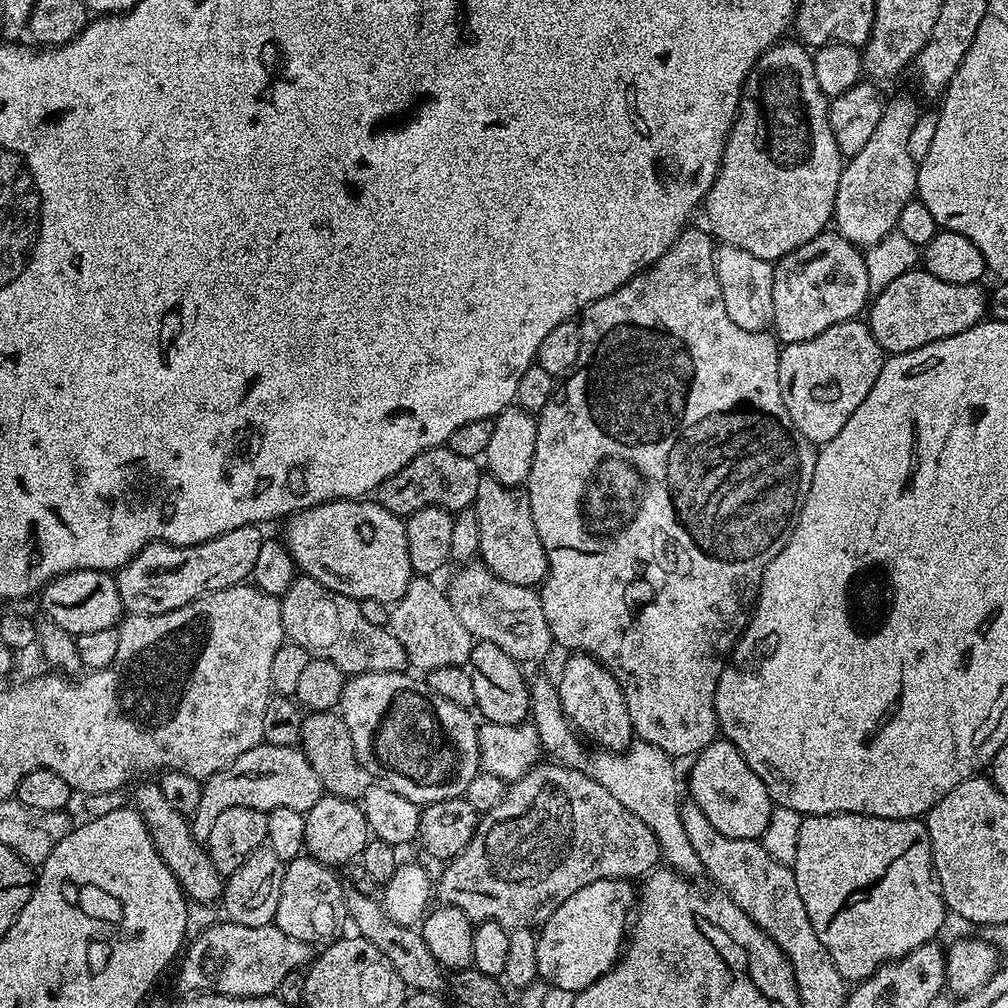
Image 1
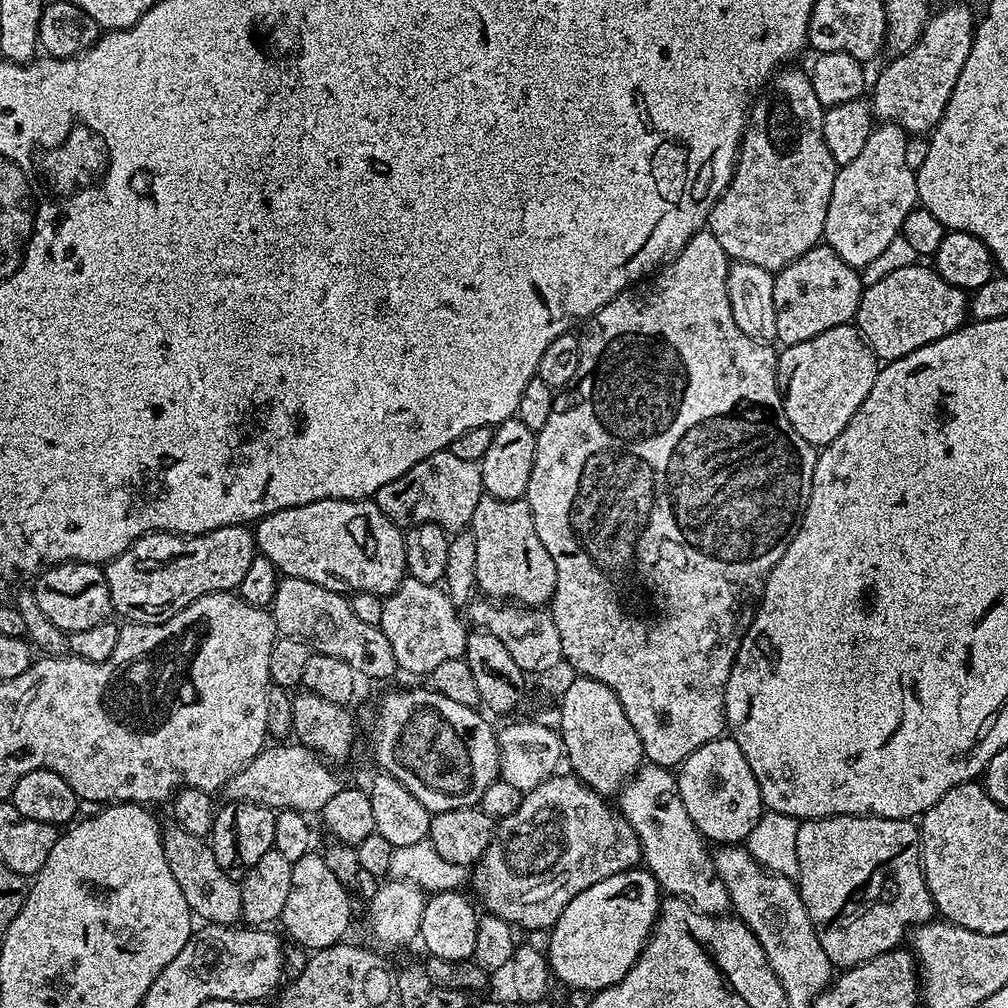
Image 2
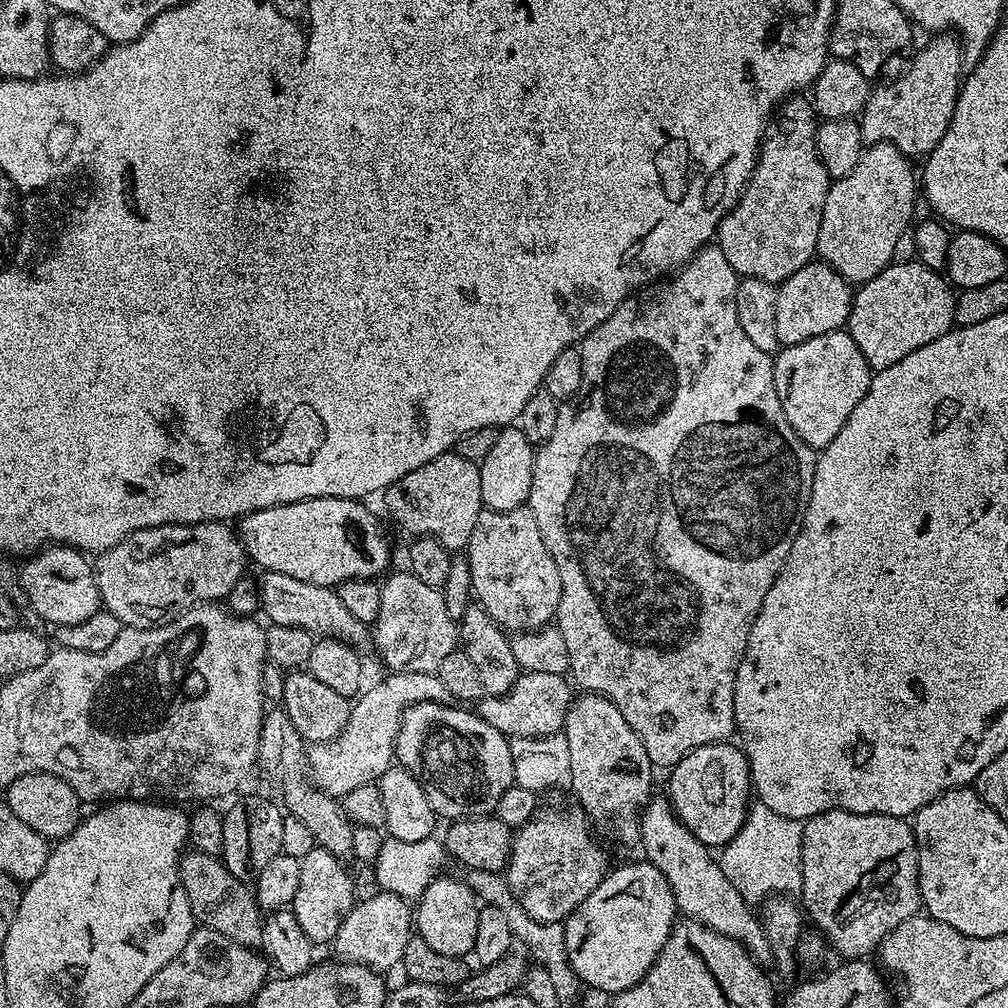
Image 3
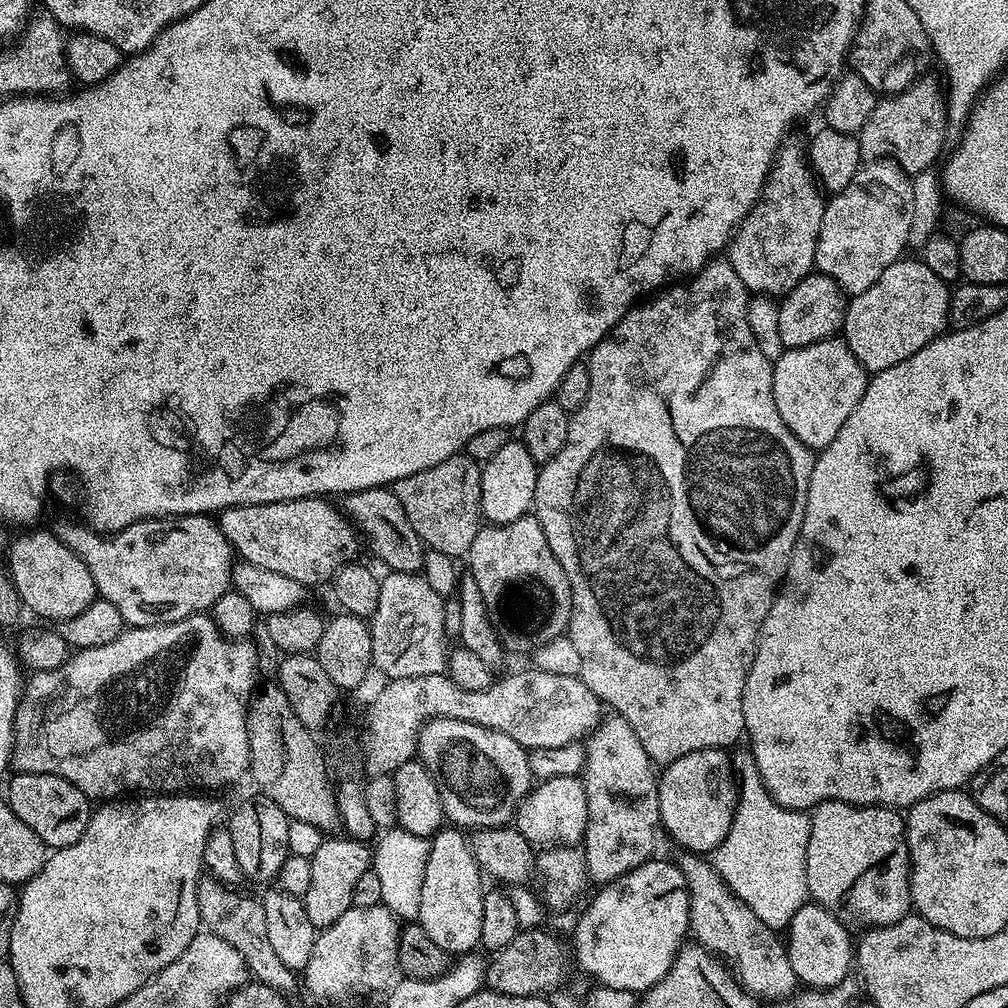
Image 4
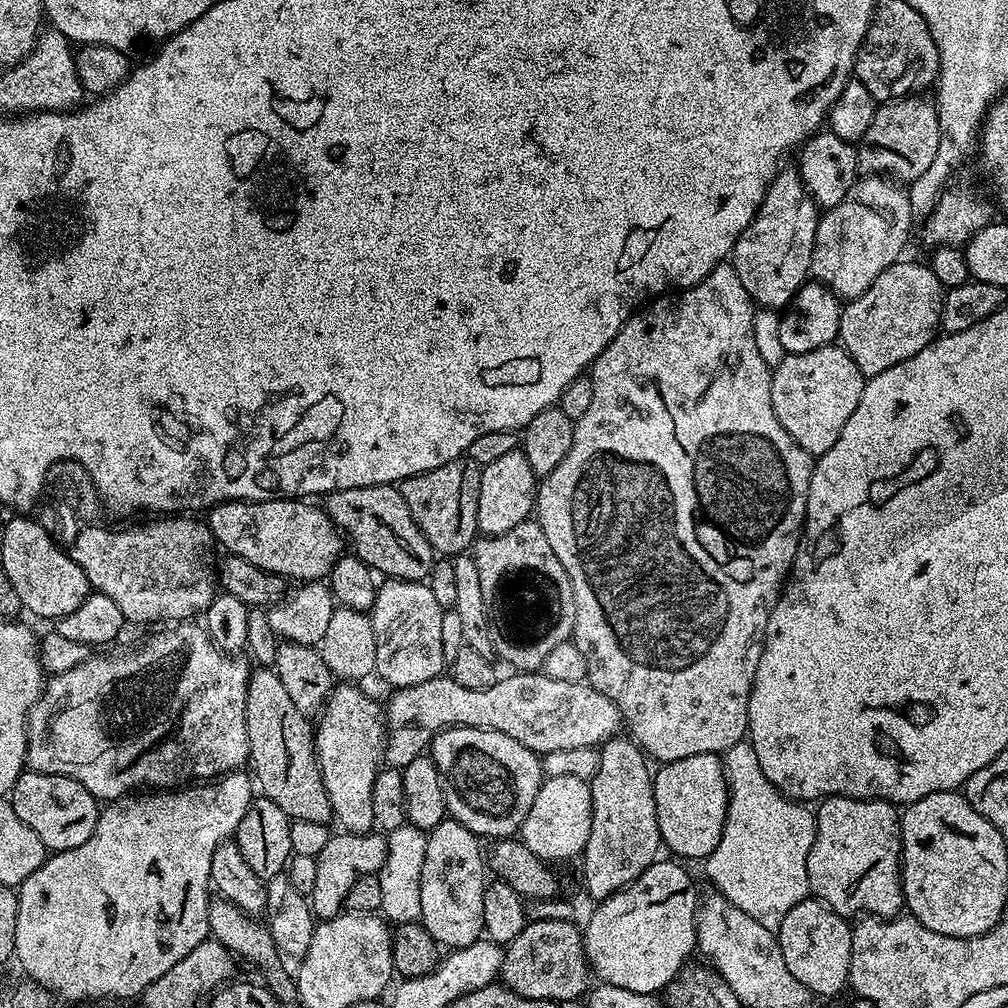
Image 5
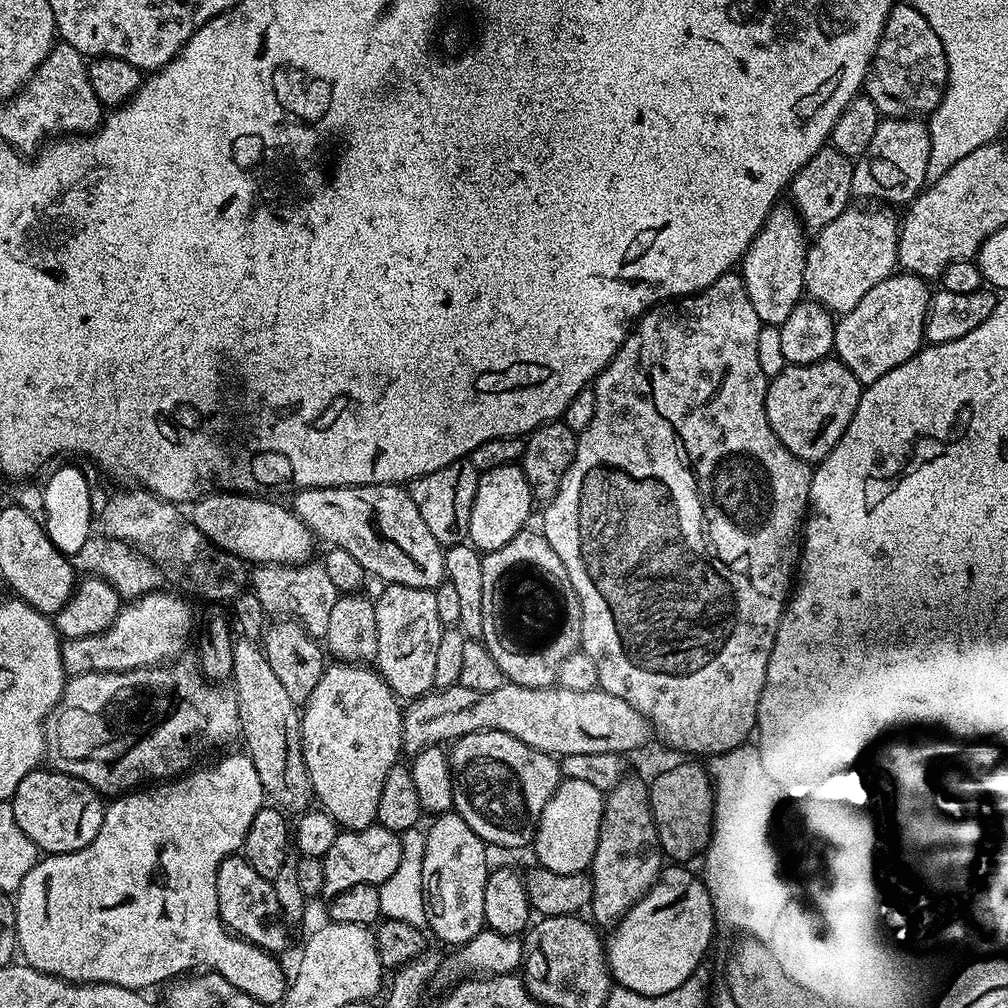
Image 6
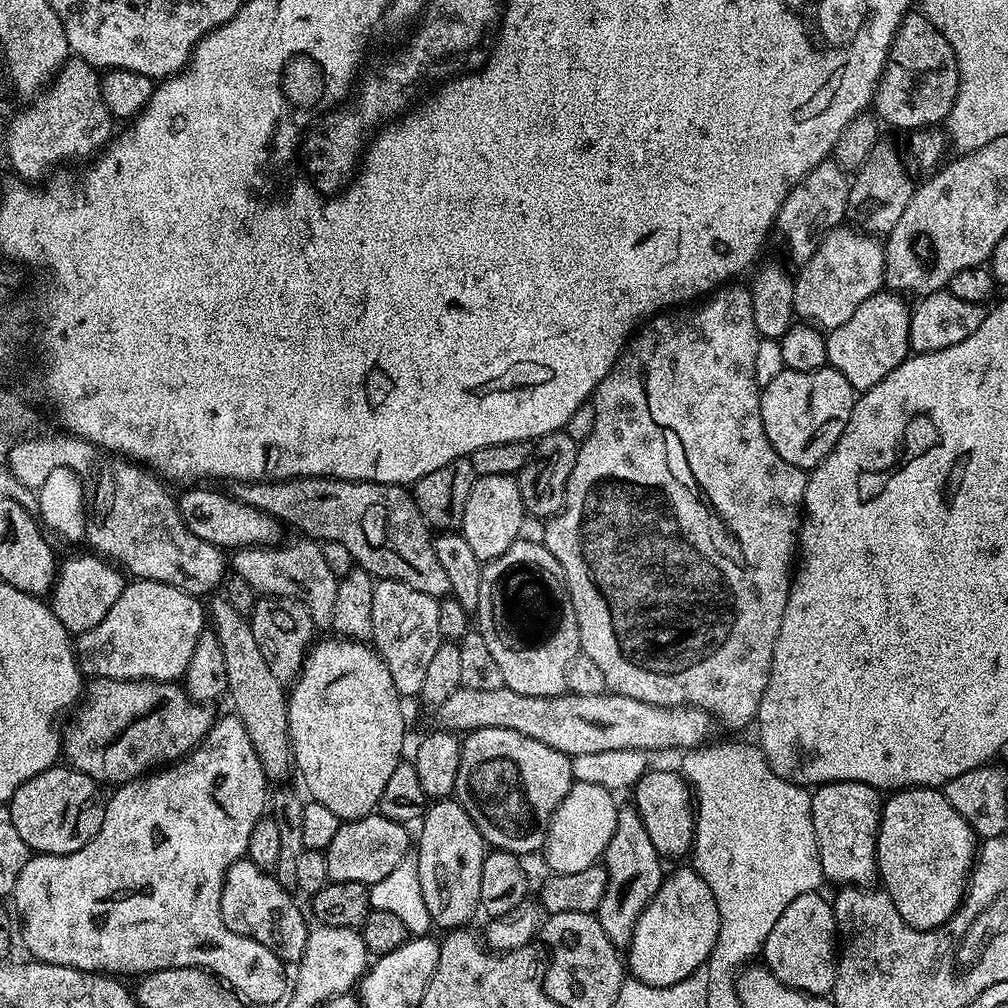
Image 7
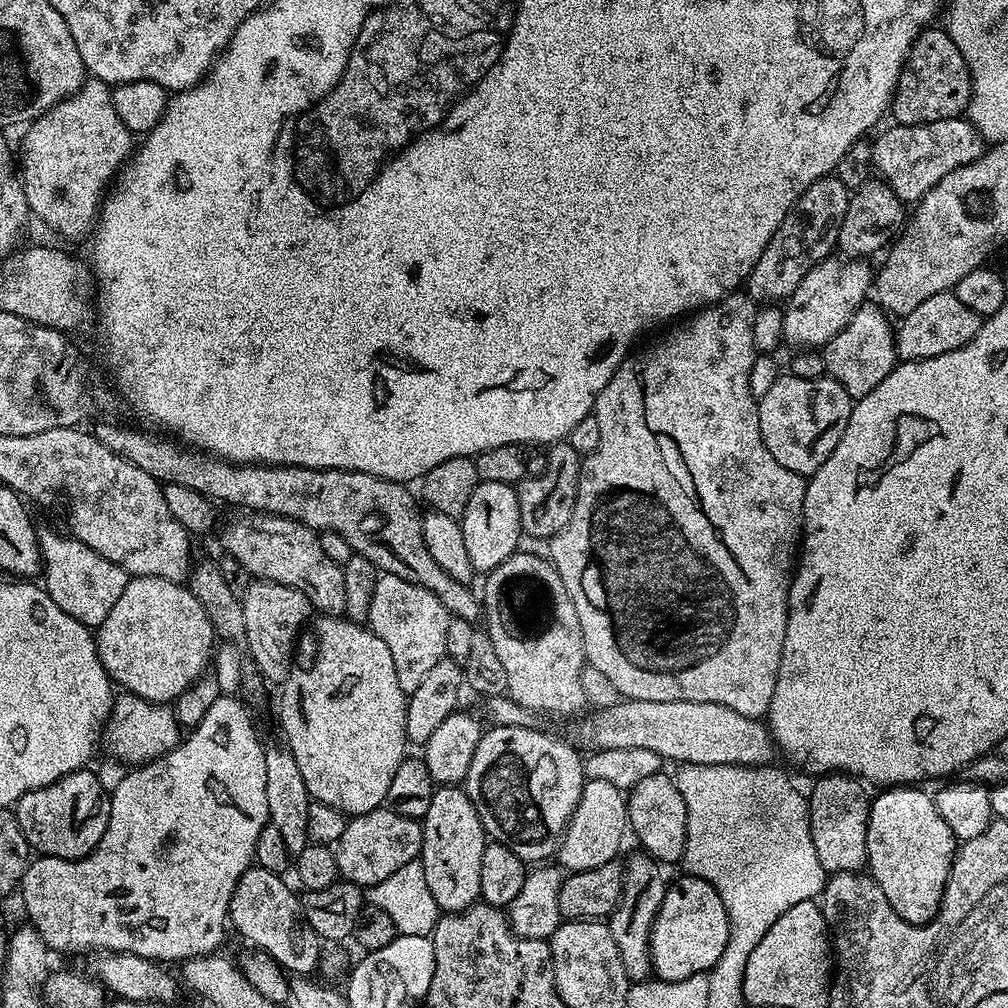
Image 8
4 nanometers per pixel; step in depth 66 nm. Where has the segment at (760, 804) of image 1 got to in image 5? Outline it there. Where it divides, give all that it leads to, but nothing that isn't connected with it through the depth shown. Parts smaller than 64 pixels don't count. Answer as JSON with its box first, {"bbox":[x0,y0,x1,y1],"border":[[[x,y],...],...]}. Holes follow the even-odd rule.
{"bbox":[652,752,728,861],"border":[[[715,752],[694,754],[665,764],[659,770],[652,781],[652,789],[663,847],[667,851],[669,848],[673,857],[685,861],[707,861],[722,838],[728,813],[728,779],[724,776],[723,759]]]}

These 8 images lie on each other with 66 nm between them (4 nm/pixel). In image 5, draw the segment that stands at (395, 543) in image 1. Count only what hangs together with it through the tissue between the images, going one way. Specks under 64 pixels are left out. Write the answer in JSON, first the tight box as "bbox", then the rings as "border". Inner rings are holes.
{"bbox":[206,498,346,582],"border":[[[277,498],[274,500],[228,500],[217,504],[207,513],[206,523],[217,545],[224,544],[224,552],[242,558],[262,570],[283,576],[292,582],[320,582],[338,562],[346,544],[342,533],[323,507],[316,508],[312,502],[300,498]]]}

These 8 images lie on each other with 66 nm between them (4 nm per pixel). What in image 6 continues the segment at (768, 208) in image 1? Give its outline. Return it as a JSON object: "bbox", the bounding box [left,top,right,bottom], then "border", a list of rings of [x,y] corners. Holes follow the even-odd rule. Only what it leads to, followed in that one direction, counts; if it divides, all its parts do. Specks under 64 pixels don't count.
{"bbox":[742,202,810,326],"border":[[[780,202],[773,208],[766,218],[764,228],[754,238],[754,242],[750,242],[746,250],[742,261],[742,275],[746,294],[750,294],[750,303],[754,306],[754,314],[758,314],[761,325],[779,326],[782,322],[786,322],[786,318],[790,318],[790,310],[794,310],[794,306],[798,306],[805,295],[804,271],[810,244],[808,240],[804,241],[804,236],[806,237],[806,229],[801,224],[800,217],[796,215],[795,207],[791,203]]]}

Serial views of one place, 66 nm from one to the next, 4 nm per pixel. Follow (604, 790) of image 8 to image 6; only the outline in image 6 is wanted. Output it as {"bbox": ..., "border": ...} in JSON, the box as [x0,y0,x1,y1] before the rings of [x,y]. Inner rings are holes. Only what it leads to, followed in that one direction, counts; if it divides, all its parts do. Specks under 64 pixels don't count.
{"bbox":[535,778,605,874],"border":[[[579,778],[561,779],[536,827],[535,863],[546,870],[554,870],[554,874],[587,873],[598,846],[600,827],[604,824],[604,798],[605,793],[600,792],[598,786],[590,786],[590,782],[581,782]]]}

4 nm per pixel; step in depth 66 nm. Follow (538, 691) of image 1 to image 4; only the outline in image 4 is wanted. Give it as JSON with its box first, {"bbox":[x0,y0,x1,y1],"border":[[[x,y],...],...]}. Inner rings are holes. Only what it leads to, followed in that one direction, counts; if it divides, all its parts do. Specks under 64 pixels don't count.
{"bbox":[678,854,798,1002],"border":[[[684,854],[678,867],[688,891],[688,927],[695,943],[723,958],[730,965],[740,985],[757,998],[769,996],[772,1002],[792,995],[798,981],[788,961],[788,950],[783,939],[738,894],[726,886],[711,863],[703,855]]]}

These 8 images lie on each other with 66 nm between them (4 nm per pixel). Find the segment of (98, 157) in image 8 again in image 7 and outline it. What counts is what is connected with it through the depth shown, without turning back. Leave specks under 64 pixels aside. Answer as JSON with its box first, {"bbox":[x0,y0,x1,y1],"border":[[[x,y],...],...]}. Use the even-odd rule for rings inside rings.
{"bbox":[8,58,114,182],"border":[[[70,58],[52,83],[23,112],[11,117],[8,160],[21,181],[40,182],[36,180],[67,160],[87,161],[113,139],[114,117],[102,98],[100,77],[101,73],[85,60]]]}

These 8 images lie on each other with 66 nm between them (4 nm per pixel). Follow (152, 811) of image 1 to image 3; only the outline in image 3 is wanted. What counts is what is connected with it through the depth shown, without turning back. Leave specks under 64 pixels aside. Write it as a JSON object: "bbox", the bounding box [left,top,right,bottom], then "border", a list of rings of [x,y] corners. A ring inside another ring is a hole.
{"bbox":[179,849,263,948],"border":[[[196,849],[185,851],[180,858],[179,874],[182,878],[183,889],[186,890],[186,896],[190,901],[192,917],[201,927],[217,930],[240,945],[256,948],[263,943],[262,912],[256,903],[253,891],[245,884],[245,881],[235,879],[226,870],[219,857],[207,855]]]}

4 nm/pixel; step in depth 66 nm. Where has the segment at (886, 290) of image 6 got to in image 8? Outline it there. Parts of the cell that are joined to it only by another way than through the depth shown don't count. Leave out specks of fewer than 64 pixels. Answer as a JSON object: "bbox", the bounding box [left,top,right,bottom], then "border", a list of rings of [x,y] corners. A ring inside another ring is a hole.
{"bbox":[822,302,898,401],"border":[[[866,302],[846,327],[838,330],[838,334],[824,345],[822,355],[827,375],[837,380],[853,401],[858,401],[870,394],[870,390],[874,390],[874,386],[878,386],[878,382],[882,382],[898,363],[893,321],[875,302]]]}

